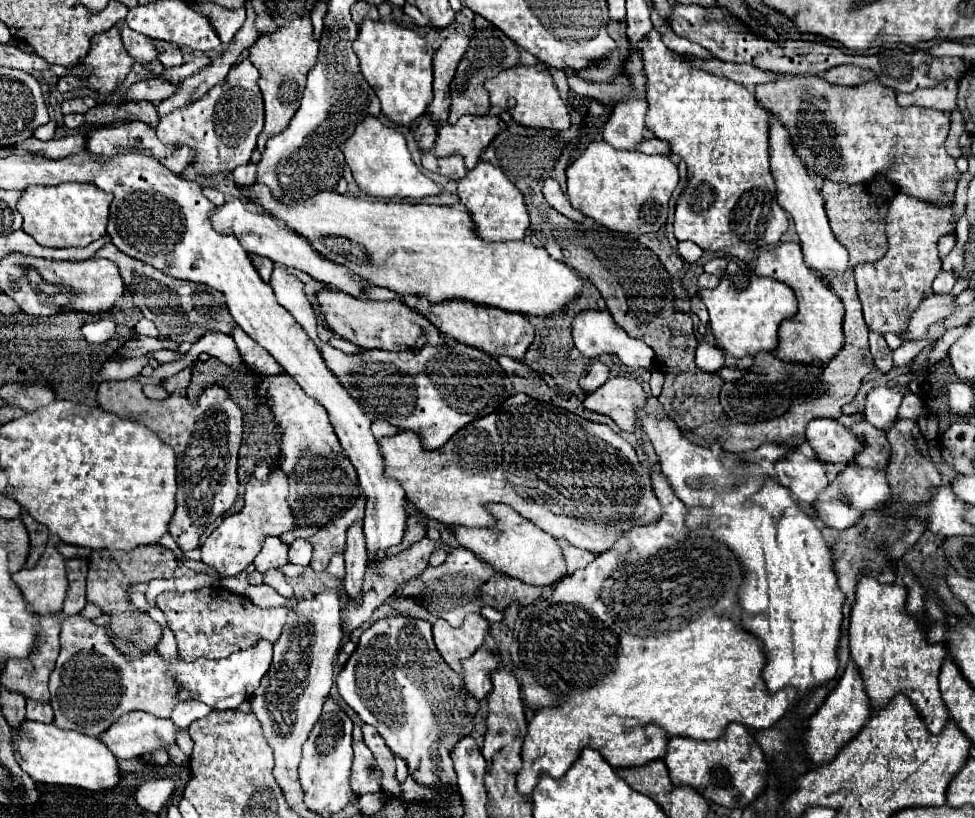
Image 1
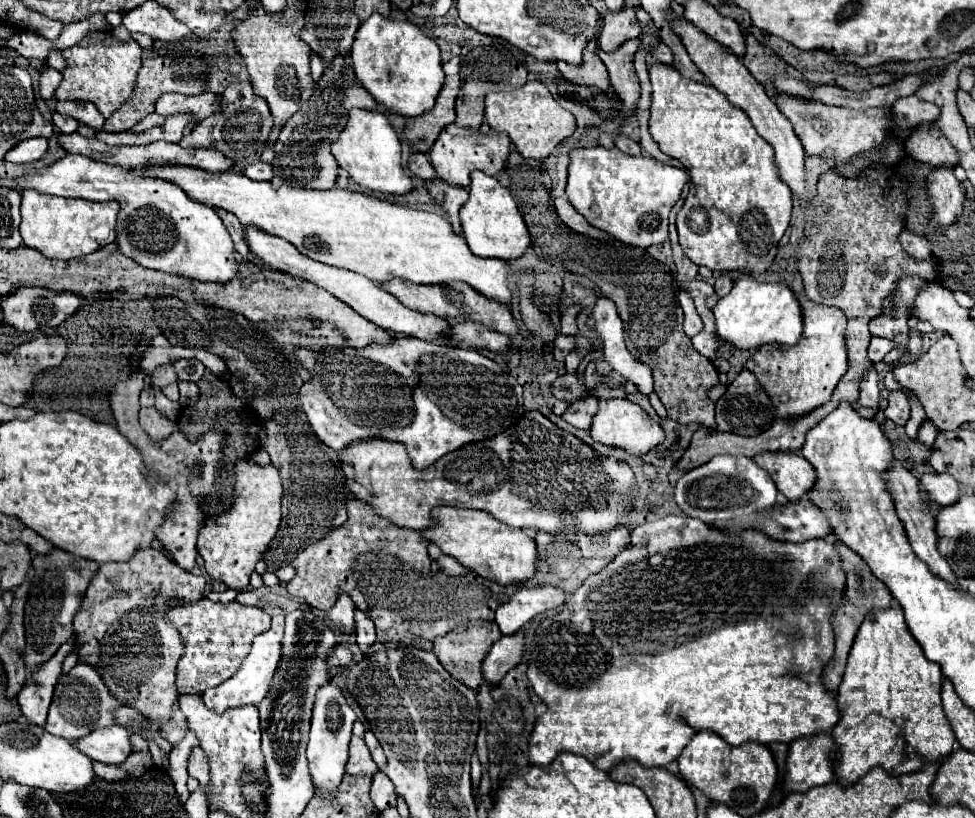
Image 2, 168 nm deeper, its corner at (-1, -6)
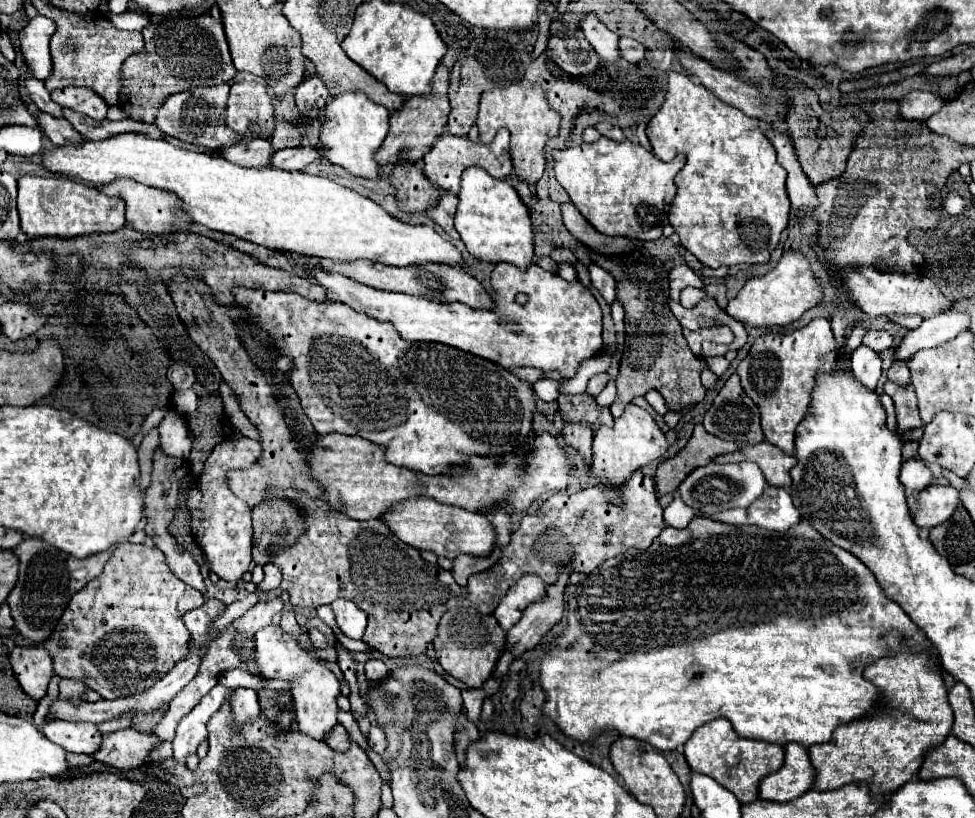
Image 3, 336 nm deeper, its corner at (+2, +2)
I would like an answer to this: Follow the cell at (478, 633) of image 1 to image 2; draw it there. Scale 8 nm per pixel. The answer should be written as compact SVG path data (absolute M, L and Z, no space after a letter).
M474 623L466 629L454 629L442 637L436 637L434 639L434 653L452 677L456 677L458 681L462 681L464 685L468 685L472 689L478 689L484 683L482 673L480 673L480 663L482 663L484 655L488 653L488 649L492 647L492 643L496 643L500 637L502 637L502 633L496 623L486 623L486 625Z

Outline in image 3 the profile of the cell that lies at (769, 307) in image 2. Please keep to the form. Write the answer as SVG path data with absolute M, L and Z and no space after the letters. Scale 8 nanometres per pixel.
M785 251L775 269L771 269L763 277L753 277L745 283L739 295L733 301L729 301L727 315L751 327L789 325L797 321L807 309L819 305L821 301L823 289L811 271L809 259L797 251Z

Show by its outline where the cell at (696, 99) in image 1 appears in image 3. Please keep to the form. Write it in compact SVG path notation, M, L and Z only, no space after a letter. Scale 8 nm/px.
M669 73L665 103L649 121L647 137L657 159L671 161L677 153L687 157L687 165L675 177L677 193L669 209L669 223L679 235L679 243L703 265L713 269L721 265L767 263L769 253L777 247L779 237L789 223L791 207L785 191L787 171L777 163L777 153L761 131L761 121L751 119L737 107L723 103L703 85L693 83L687 75Z

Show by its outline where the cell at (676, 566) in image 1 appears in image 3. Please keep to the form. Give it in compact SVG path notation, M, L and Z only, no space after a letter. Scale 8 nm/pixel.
M705 517L693 519L689 527L685 529L673 529L665 525L663 533L659 535L659 539L653 541L649 549L645 551L631 549L623 555L615 555L603 561L599 569L589 573L587 579L581 585L577 585L573 593L569 595L569 625L563 631L563 635L555 639L549 655L541 663L541 685L546 693L543 713L551 717L565 735L579 741L593 741L593 737L597 737L601 729L603 731L615 729L621 735L643 739L659 751L671 751L671 749L677 749L679 745L685 745L697 727L717 717L727 717L733 723L733 729L741 737L747 737L747 739L761 739L761 741L771 741L777 745L799 743L803 747L831 741L831 735L839 725L849 725L853 721L867 717L881 703L881 691L863 677L863 669L881 657L893 655L893 651L885 643L885 635L889 631L899 631L899 635L903 637L903 641L907 643L911 651L933 649L925 633L917 629L917 625L903 613L903 609L883 595L873 573L863 563L839 563L835 555L843 559L843 555L851 555L851 553L827 541L807 521L797 523L795 527L791 527L791 531L785 531L785 533L773 533L773 531L751 527L751 525L735 527L735 525L717 523Z

